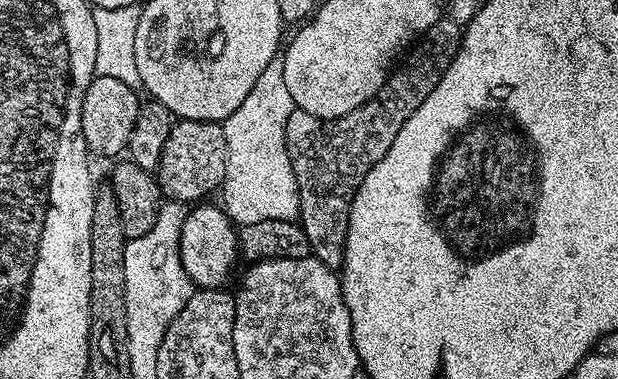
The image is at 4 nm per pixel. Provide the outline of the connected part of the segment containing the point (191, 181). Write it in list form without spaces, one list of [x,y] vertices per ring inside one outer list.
[[[178,120],[171,128],[171,136],[167,136],[167,144],[163,144],[163,156],[159,160],[155,177],[166,199],[182,204],[197,204],[209,193],[216,191],[225,178],[227,168],[227,136],[223,136],[223,128],[219,122],[203,120]]]

